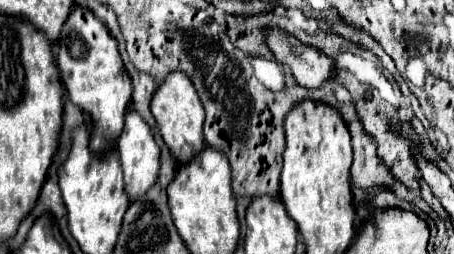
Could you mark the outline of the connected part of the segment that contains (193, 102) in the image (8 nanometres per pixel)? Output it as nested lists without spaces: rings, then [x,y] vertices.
[[[171,72],[165,82],[157,88],[153,100],[151,100],[151,112],[157,120],[159,132],[165,140],[165,144],[171,148],[171,154],[175,156],[177,162],[187,164],[193,160],[203,148],[205,148],[205,138],[203,138],[203,120],[205,120],[205,110],[203,104],[195,92],[195,86],[183,72]]]

